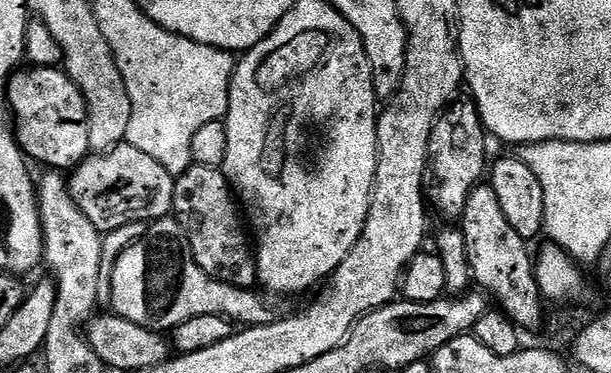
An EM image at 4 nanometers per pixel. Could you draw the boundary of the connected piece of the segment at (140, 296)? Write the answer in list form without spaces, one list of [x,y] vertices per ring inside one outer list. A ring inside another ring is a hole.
[[[167,218],[155,220],[141,236],[116,262],[112,270],[112,294],[109,307],[113,315],[128,318],[128,322],[136,322],[136,326],[144,326],[153,332],[169,333],[180,322],[188,322],[188,318],[201,318],[204,314],[225,316],[227,320],[238,326],[251,324],[270,324],[276,319],[274,304],[261,291],[254,288],[237,288],[225,284],[215,276],[210,276],[200,266],[196,266],[196,258],[192,258],[190,244],[186,240],[186,231],[183,230],[177,219]]]

